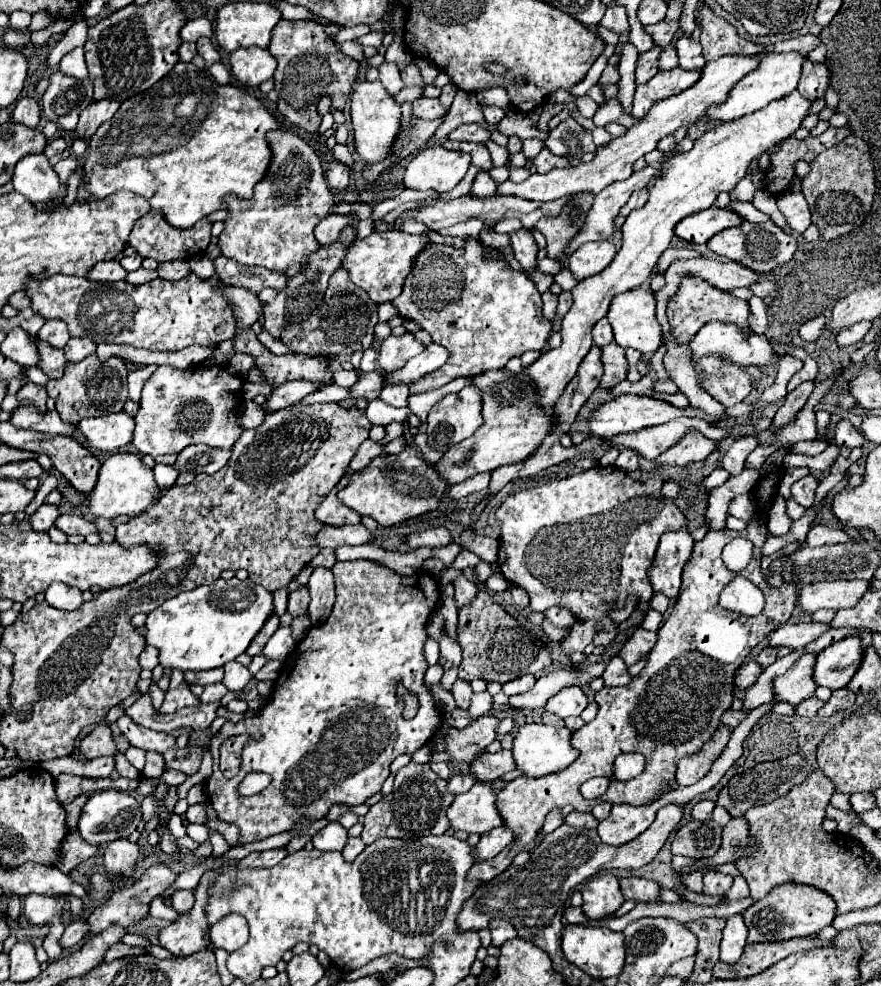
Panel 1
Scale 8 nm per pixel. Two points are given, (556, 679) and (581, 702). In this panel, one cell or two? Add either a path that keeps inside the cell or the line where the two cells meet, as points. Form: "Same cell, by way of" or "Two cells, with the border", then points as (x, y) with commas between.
Two cells, with the border (543, 710), (549, 698), (552, 698), (559, 690), (570, 685), (581, 687)

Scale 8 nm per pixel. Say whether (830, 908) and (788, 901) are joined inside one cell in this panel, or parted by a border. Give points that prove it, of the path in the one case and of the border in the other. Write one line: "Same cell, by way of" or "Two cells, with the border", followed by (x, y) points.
Same cell, by way of (809, 902)

